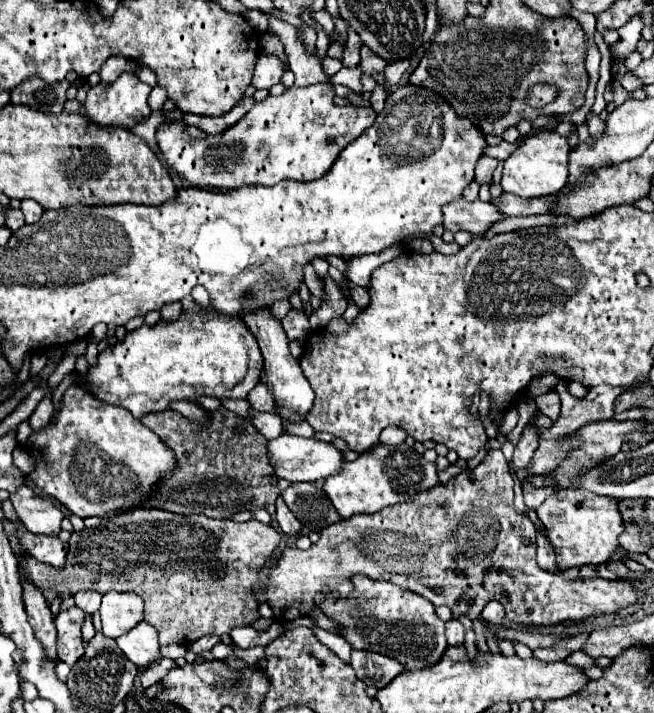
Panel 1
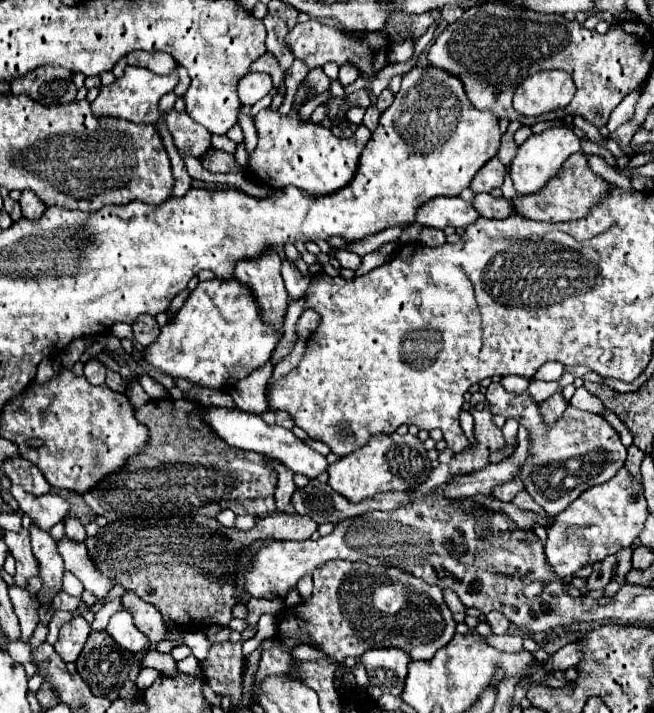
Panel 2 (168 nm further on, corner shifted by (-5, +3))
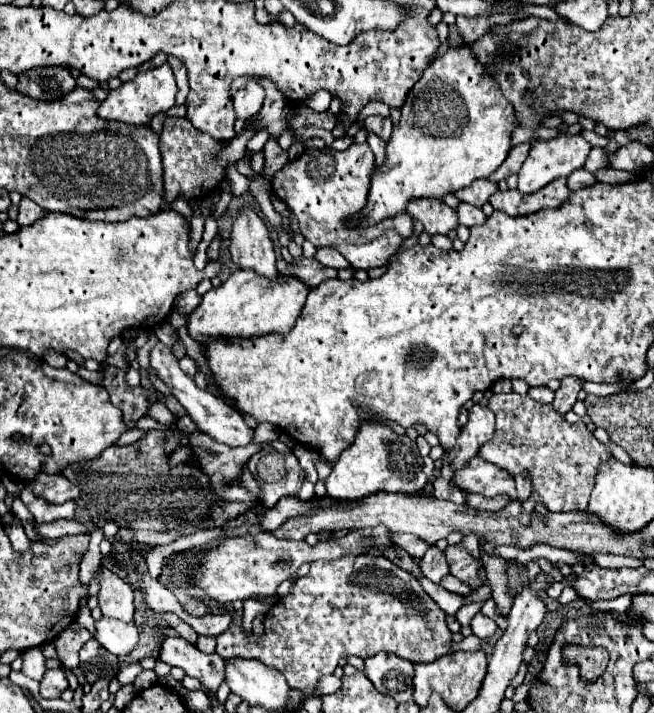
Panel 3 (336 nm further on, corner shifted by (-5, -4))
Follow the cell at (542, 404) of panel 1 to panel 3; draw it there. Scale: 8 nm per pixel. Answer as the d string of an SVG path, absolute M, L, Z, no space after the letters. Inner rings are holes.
M529 387L529 395L541 403L551 403L551 399L555 397L549 387Z

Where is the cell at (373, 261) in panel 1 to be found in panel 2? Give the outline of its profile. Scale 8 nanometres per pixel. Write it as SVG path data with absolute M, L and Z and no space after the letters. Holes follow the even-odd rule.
M339 248L339 250L331 250L333 256L339 260L341 268L351 268L351 270L357 270L359 264L361 264L361 256L357 256L355 252L349 252L345 248Z

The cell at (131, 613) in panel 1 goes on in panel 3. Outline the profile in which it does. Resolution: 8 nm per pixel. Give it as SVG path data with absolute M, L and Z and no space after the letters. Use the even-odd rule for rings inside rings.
M165 637L159 649L159 661L181 667L189 677L199 679L213 691L225 679L225 659L219 653L203 653L185 639Z

